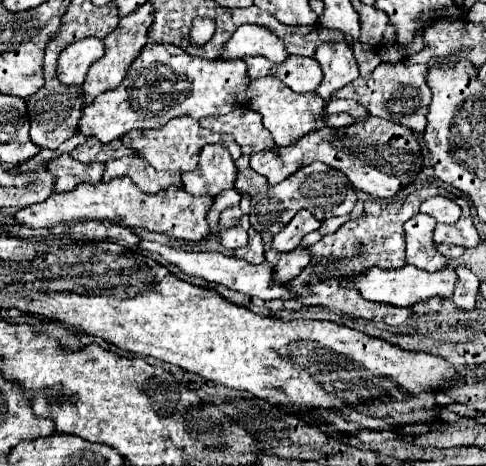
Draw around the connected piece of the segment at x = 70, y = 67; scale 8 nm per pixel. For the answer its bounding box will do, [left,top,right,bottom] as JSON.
[58,37,104,87]

